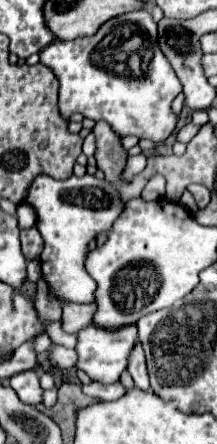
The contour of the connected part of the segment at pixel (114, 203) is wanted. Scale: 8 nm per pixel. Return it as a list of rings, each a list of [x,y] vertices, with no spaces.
[[[40,174],[28,186],[28,194],[24,196],[22,204],[30,204],[36,210],[36,228],[44,240],[44,252],[40,256],[40,262],[48,296],[58,302],[92,302],[96,282],[86,272],[84,258],[88,252],[88,242],[98,232],[110,230],[112,222],[120,216],[124,208],[124,202],[120,200],[116,188],[110,182],[98,180],[92,174],[72,174],[64,180]]]

